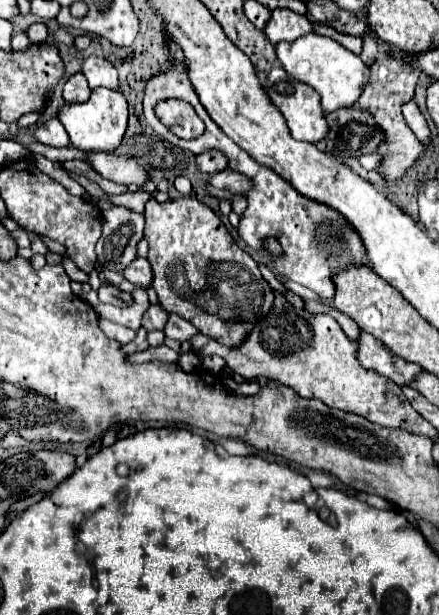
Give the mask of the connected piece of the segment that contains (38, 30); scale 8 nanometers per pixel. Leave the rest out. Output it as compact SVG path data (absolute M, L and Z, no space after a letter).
M42 22L34 23L34 25L30 25L27 30L27 36L31 43L44 43L48 36L49 31L46 25Z

